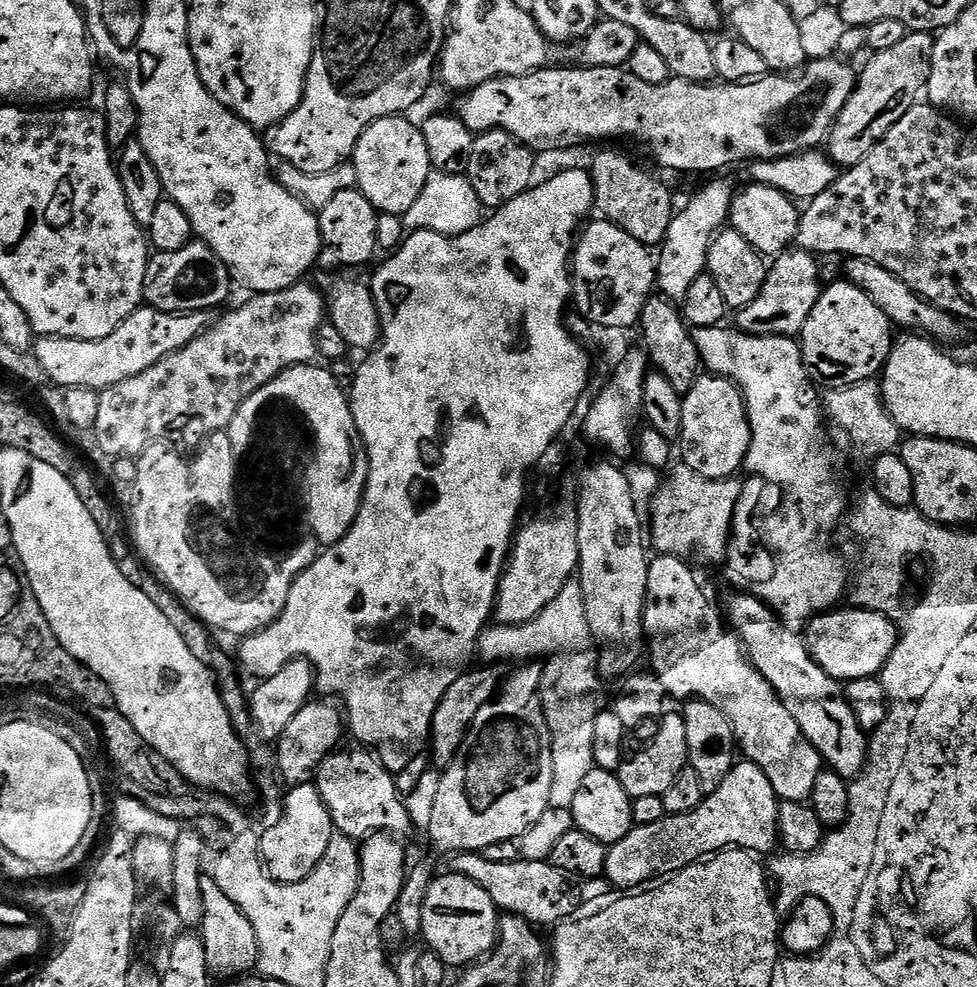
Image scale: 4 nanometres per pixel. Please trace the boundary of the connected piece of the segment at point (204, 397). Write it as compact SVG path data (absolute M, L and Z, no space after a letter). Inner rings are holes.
M308 283L293 284L291 288L277 292L249 295L245 304L230 309L221 320L213 319L200 335L174 354L154 362L148 370L142 370L142 374L134 374L134 378L126 378L126 382L103 389L94 429L97 446L111 458L136 458L149 444L163 441L167 432L184 427L190 420L197 420L206 434L225 431L238 406L242 406L250 394L268 384L285 368L317 359L316 335L326 320L326 296L321 289L319 292Z

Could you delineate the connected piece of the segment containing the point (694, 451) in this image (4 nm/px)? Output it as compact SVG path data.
M701 374L689 386L687 392L683 393L682 426L678 447L682 463L690 470L702 474L702 478L727 480L735 477L736 471L744 468L744 459L750 450L750 422L740 389L731 380L727 380L725 376Z

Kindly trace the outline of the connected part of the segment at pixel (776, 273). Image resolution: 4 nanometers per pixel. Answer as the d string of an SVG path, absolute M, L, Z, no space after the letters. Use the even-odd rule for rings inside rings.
M803 250L781 252L771 261L766 282L754 302L735 313L735 327L751 336L799 337L822 291L820 268L816 260L813 253Z

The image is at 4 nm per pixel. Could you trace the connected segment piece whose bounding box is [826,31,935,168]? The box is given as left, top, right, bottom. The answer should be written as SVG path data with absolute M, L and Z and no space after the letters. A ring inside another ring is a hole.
M911 31L891 49L878 51L868 58L870 60L859 71L856 86L826 138L827 155L835 161L837 167L856 165L902 118L902 114L912 108L919 99L918 94L923 88L925 91L931 79L934 44L931 33Z

